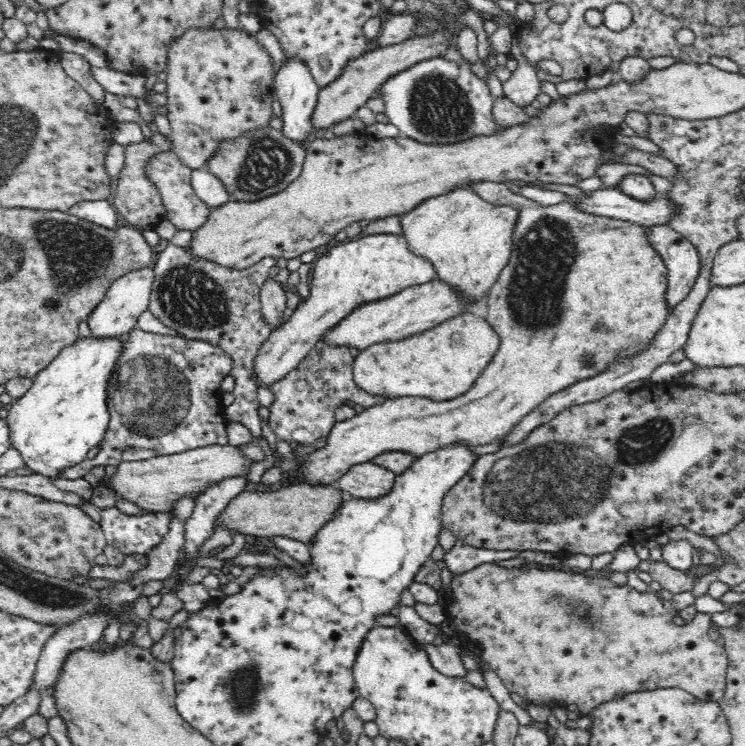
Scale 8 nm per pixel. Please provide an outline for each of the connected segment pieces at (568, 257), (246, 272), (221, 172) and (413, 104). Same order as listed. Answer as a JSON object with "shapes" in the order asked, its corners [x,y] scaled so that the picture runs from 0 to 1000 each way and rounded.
{"shapes":[[[[640,244],[632,249],[632,253],[664,277],[690,277],[690,280],[695,280],[695,295],[693,295],[689,311],[685,354],[679,354],[677,362],[672,362],[668,375],[663,378],[660,386],[654,393],[654,422],[650,428],[658,433],[658,438],[660,438],[663,446],[671,450],[671,458],[668,458],[671,466],[666,469],[666,475],[660,477],[660,483],[658,483],[652,495],[644,501],[640,512],[631,520],[631,524],[620,528],[620,531],[615,531],[615,534],[609,534],[609,536],[581,539],[574,534],[532,534],[532,536],[517,536],[510,543],[495,546],[485,555],[470,560],[470,563],[462,563],[462,566],[451,564],[446,572],[446,579],[439,584],[440,595],[438,595],[438,601],[424,603],[424,606],[419,606],[416,610],[404,613],[405,630],[403,629],[403,635],[405,635],[407,643],[413,649],[450,650],[459,635],[464,635],[464,631],[471,629],[472,623],[485,623],[487,619],[498,618],[502,613],[510,611],[510,609],[521,609],[521,606],[550,609],[558,617],[572,609],[580,609],[580,606],[588,606],[588,603],[599,603],[599,601],[612,601],[612,598],[626,598],[635,605],[639,601],[644,601],[644,598],[658,598],[658,595],[679,587],[690,571],[714,550],[718,550],[733,534],[769,517],[773,512],[779,512],[779,509],[811,501],[813,496],[819,496],[819,489],[835,481],[844,481],[851,476],[858,476],[862,471],[870,468],[875,454],[891,437],[897,422],[901,421],[902,413],[898,413],[894,402],[894,355],[889,345],[872,328],[872,323],[867,320],[867,310],[859,302],[851,302],[847,296],[784,286],[768,269],[754,269],[740,276],[726,276],[723,272],[698,261],[698,257],[686,252],[682,245]]],[[[242,308],[227,322],[227,328],[211,340],[207,351],[207,378],[204,378],[204,391],[200,399],[200,418],[204,418],[217,434],[236,442],[238,448],[251,454],[271,454],[290,464],[311,479],[311,504],[317,508],[317,520],[313,529],[314,540],[299,550],[299,556],[305,566],[321,566],[336,575],[344,588],[352,586],[349,574],[349,539],[346,538],[345,511],[340,507],[341,492],[338,488],[346,475],[352,460],[362,450],[366,437],[356,430],[352,421],[349,390],[357,374],[361,373],[360,363],[368,354],[369,346],[352,346],[334,357],[332,361],[317,362],[290,354],[275,346],[258,343],[254,338],[259,320],[259,310]]],[[[360,168],[333,176],[313,189],[303,189],[278,217],[277,228],[294,239],[311,269],[338,271],[373,260],[373,256],[395,244],[405,235],[411,208],[412,201],[407,194]]],[[[583,76],[572,79],[525,102],[511,115],[511,131],[517,139],[517,153],[540,180],[565,192],[588,192],[589,194],[605,194],[623,190],[638,182],[664,181],[678,172],[664,165],[662,157],[662,139],[664,130],[658,126],[655,111],[650,106],[640,105],[631,92],[632,82],[623,80],[619,84]]]]}

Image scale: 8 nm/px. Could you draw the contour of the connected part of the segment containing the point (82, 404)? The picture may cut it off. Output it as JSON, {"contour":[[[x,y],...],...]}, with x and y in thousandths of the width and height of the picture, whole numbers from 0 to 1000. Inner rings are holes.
{"contour":[[[117,452],[107,454],[98,462],[90,464],[81,471],[81,475],[62,492],[62,496],[56,496],[54,501],[47,504],[46,517],[30,531],[27,535],[19,536],[16,547],[12,552],[5,554],[8,560],[8,570],[12,576],[12,592],[15,599],[19,599],[32,618],[32,625],[40,631],[43,637],[56,637],[62,642],[75,643],[83,641],[82,635],[93,627],[107,622],[111,617],[115,617],[115,609],[123,601],[136,598],[141,580],[144,579],[148,555],[144,547],[144,515],[146,512],[148,501],[153,497],[153,485],[158,480],[164,469],[164,453],[161,454],[134,454],[134,452]]]}

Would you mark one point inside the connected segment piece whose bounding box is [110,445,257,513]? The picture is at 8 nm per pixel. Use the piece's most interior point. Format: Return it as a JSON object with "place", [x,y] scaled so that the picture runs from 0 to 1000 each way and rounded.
{"place":[208,650]}

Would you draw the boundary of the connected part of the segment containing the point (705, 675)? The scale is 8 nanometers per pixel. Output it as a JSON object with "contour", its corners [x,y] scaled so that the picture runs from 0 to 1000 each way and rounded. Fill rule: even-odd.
{"contour":[[[652,755],[627,768],[611,772],[605,777],[605,803],[600,807],[599,826],[611,838],[611,847],[615,853],[624,854],[630,861],[635,861],[647,874],[646,885],[655,890],[672,909],[677,920],[683,926],[693,928],[706,941],[718,944],[746,944],[764,945],[774,944],[776,954],[789,957],[808,941],[824,938],[827,928],[862,928],[866,925],[893,924],[905,921],[938,936],[941,940],[964,941],[973,929],[976,893],[979,889],[974,871],[969,862],[953,857],[950,842],[953,839],[953,823],[936,822],[936,824],[917,839],[911,839],[902,832],[903,819],[891,808],[886,798],[872,792],[862,795],[854,792],[846,784],[828,786],[817,775],[791,775],[781,769],[752,765],[746,763],[718,763],[687,760],[677,761],[662,755]]]}

